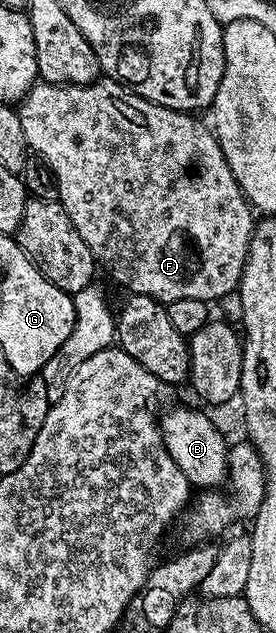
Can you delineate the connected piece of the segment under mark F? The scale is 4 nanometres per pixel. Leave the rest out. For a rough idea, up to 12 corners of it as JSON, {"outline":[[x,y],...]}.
{"outline":[[36,81],[28,147],[100,267],[234,295],[256,219],[212,127]]}

